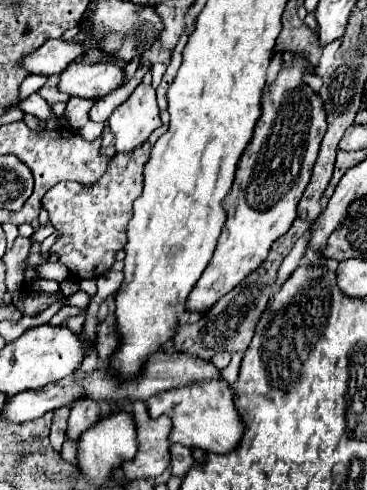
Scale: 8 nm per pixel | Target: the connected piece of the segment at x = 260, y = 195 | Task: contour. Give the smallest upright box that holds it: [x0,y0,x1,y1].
[186,57,326,313]

